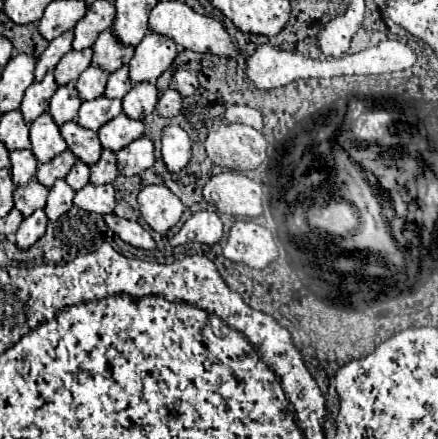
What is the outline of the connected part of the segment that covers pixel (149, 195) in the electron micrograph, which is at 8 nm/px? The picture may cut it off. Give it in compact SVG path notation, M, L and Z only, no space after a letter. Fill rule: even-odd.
M145 186L139 192L139 208L143 220L161 234L173 228L183 214L181 200L167 186Z

